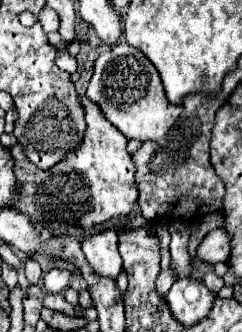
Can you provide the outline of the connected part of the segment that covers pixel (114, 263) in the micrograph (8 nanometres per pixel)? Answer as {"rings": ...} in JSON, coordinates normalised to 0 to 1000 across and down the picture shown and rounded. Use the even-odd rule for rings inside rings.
{"rings":[[[434,693],[409,705],[384,705],[335,729],[351,777],[368,783],[376,807],[409,831],[483,837],[500,819],[500,771],[483,753],[483,699]]]}

